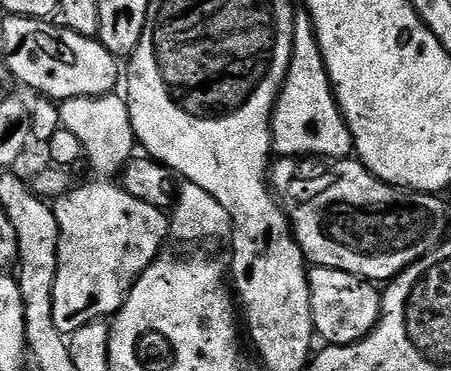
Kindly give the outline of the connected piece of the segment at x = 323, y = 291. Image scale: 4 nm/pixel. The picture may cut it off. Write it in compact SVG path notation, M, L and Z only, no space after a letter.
M314 267L309 270L310 306L314 328L323 342L332 345L351 345L364 340L378 325L382 316L382 293L375 282L357 277L348 271Z

